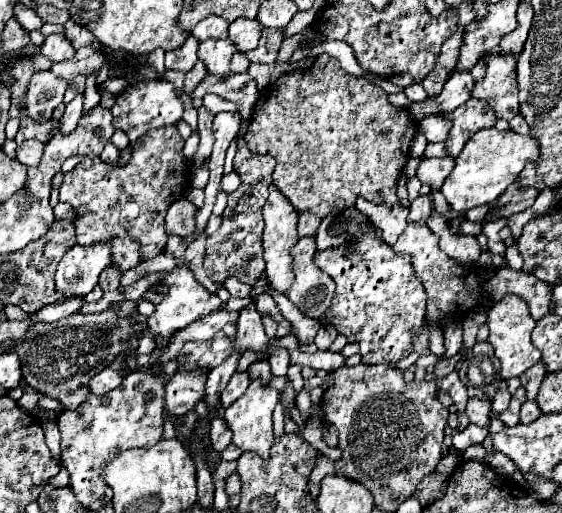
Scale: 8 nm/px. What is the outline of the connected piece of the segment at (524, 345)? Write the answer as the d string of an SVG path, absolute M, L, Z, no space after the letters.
M506 294L502 300L494 302L492 308L488 310L488 328L490 328L488 342L494 346L496 358L500 358L500 362L502 362L500 374L504 380L508 380L512 376L522 376L530 366L540 362L542 352L530 342L530 334L532 334L534 326L536 326L536 322L532 320L526 302L516 294Z

